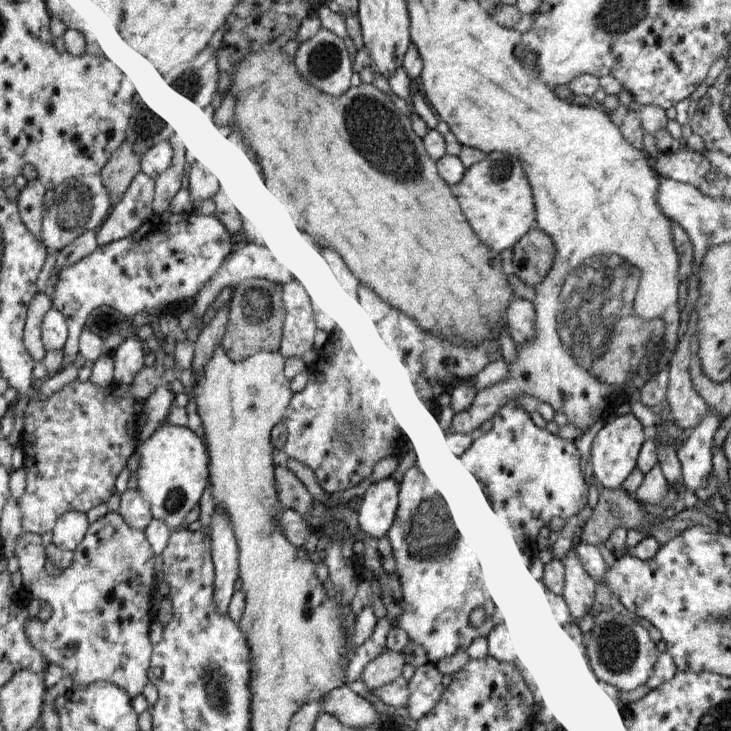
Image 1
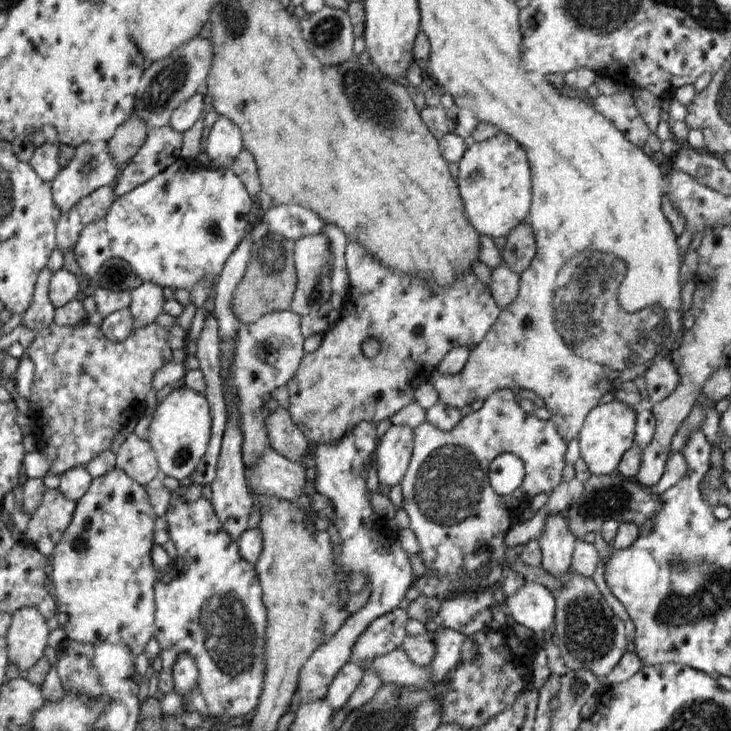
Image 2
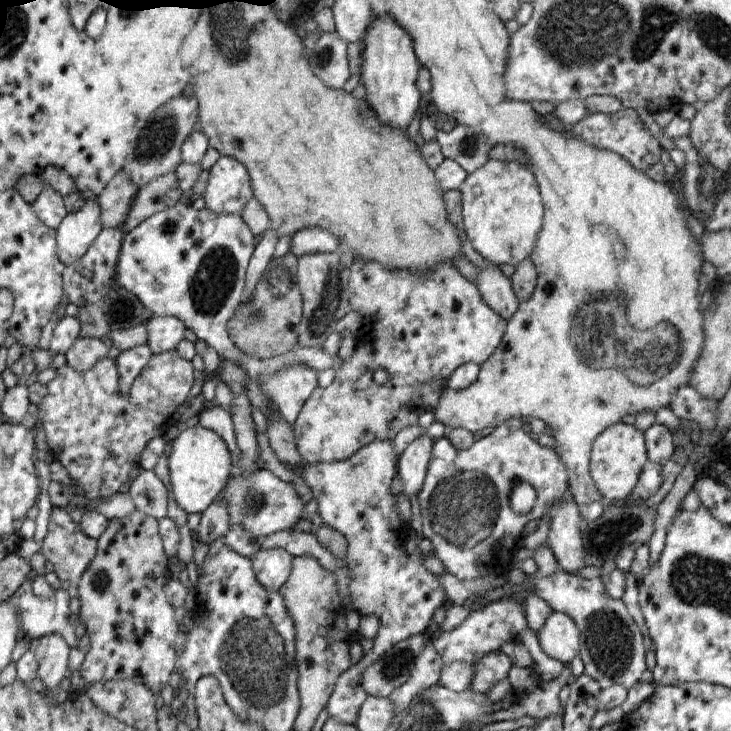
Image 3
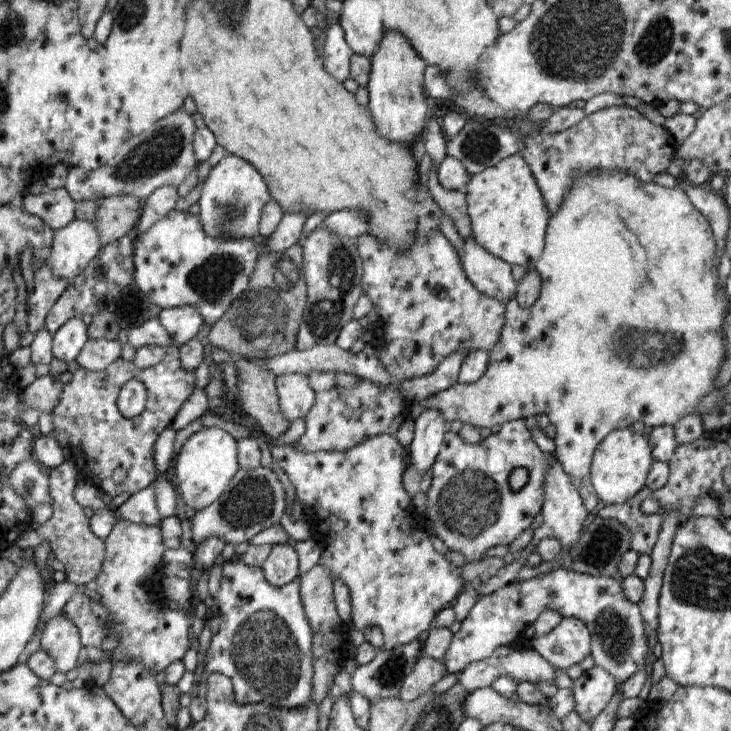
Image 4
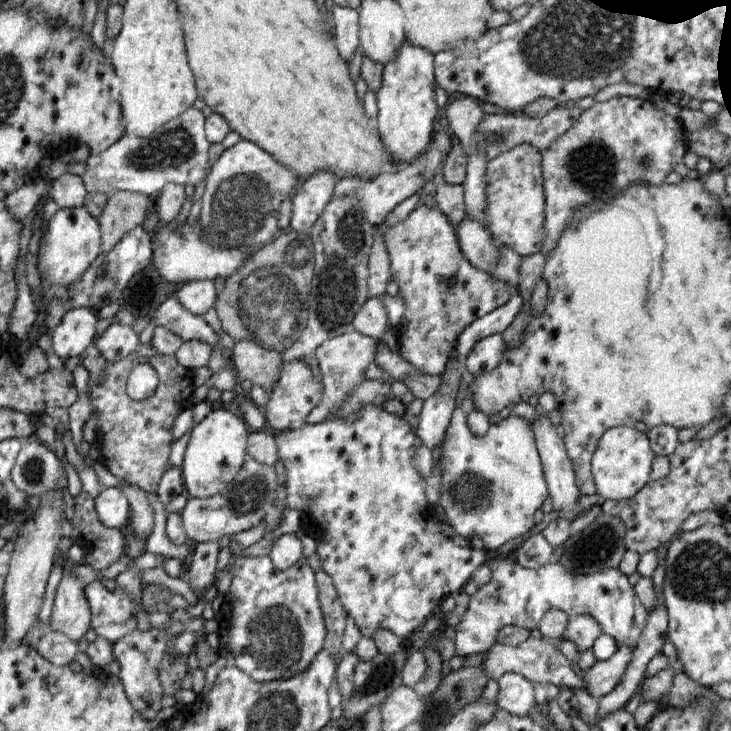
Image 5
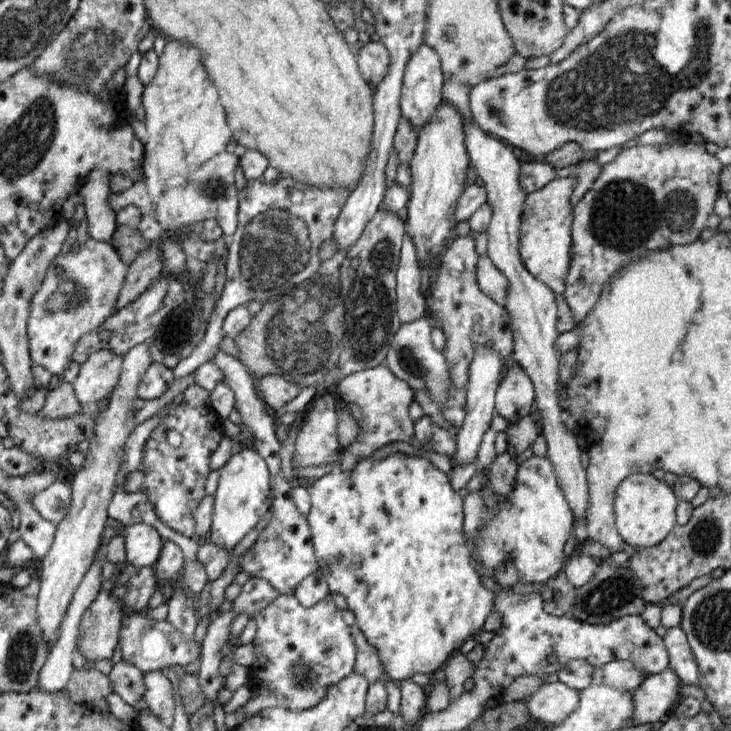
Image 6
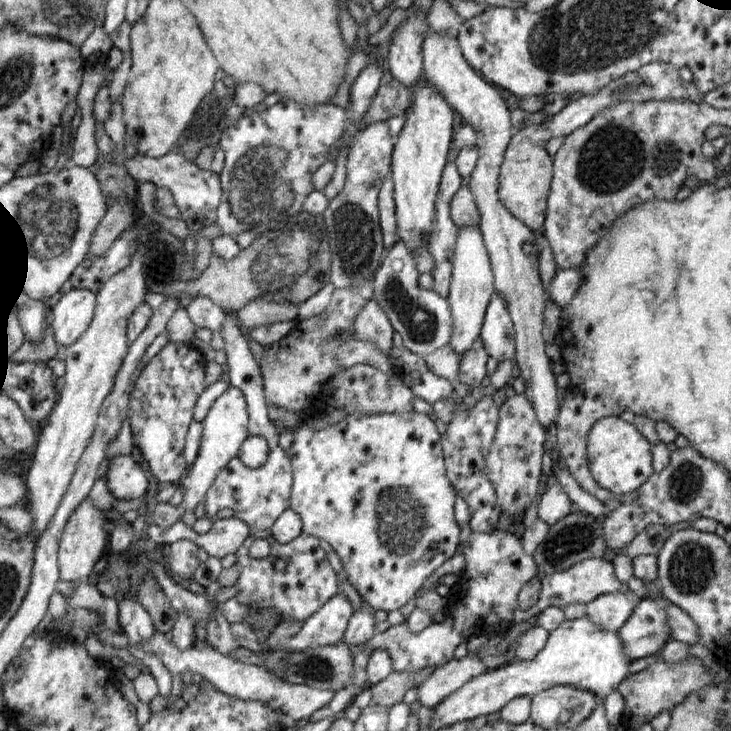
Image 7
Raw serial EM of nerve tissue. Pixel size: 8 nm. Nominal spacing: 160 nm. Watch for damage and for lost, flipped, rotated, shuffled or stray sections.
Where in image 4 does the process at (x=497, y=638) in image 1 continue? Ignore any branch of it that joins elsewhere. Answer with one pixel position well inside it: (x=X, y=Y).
(x=570, y=644)

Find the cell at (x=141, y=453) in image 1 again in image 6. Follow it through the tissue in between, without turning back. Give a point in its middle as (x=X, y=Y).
(x=244, y=494)

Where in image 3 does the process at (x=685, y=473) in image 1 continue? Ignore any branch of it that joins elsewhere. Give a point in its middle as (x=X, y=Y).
(x=717, y=616)

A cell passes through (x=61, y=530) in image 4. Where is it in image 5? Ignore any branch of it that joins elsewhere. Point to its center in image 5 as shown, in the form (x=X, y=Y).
(x=103, y=546)

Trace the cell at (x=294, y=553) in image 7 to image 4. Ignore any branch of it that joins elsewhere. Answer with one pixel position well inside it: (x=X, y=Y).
(x=261, y=639)

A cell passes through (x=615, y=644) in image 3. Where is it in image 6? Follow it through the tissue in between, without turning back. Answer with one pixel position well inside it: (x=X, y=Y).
(x=532, y=643)

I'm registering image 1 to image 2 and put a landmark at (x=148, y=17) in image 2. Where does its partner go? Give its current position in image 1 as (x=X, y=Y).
(x=151, y=48)

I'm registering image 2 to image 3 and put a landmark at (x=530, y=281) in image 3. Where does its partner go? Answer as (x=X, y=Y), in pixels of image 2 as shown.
(x=529, y=257)

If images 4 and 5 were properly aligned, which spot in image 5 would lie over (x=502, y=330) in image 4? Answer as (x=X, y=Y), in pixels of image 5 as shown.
(x=504, y=322)

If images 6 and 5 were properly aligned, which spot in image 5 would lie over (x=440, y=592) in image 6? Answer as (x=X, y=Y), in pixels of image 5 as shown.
(x=421, y=548)

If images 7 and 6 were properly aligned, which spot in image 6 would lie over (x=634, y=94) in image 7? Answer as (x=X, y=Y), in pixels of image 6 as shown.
(x=653, y=148)

